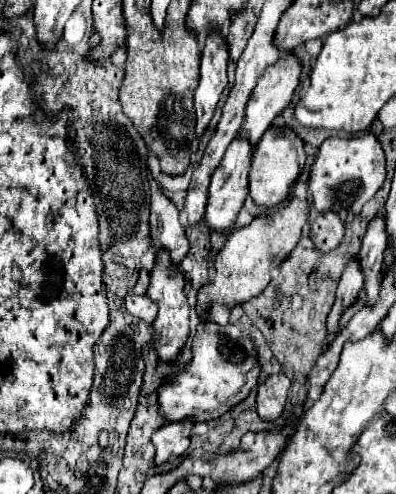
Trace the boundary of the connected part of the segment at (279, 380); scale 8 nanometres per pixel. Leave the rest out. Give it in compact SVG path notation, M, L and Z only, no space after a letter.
M270 375L268 381L258 387L256 411L262 421L276 421L282 415L290 385L292 383L286 375Z

